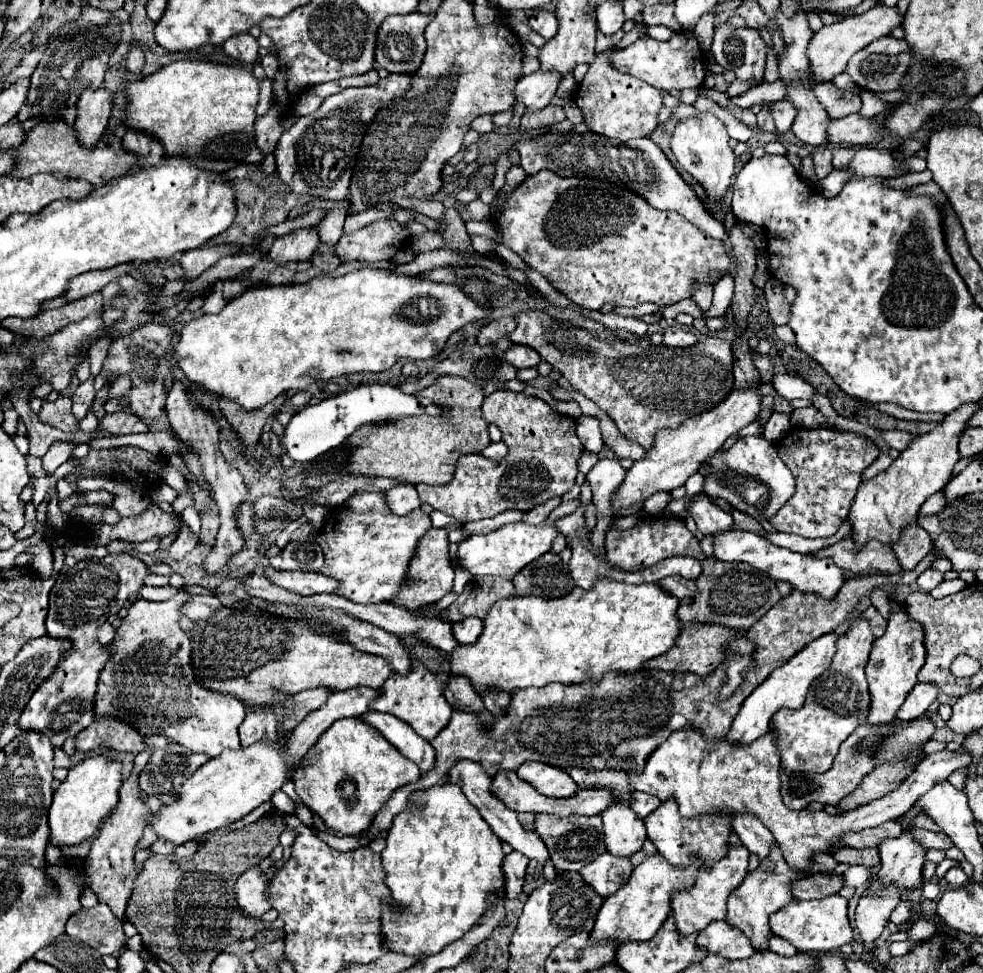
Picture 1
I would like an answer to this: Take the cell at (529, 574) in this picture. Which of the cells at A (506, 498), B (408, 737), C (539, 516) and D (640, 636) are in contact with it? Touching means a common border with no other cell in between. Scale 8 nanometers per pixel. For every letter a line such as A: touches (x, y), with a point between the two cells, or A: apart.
A: apart
B: apart
C: apart
D: touches (553, 597)

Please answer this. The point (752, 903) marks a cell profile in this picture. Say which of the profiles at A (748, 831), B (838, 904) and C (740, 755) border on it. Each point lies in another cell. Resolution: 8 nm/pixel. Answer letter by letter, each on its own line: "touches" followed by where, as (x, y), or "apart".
A: touches (768, 852)
B: touches (774, 913)
C: touches (786, 860)

